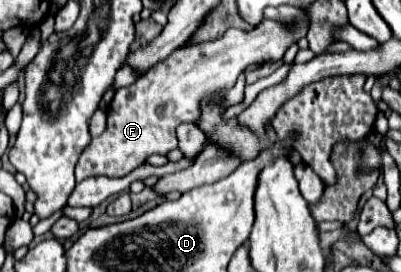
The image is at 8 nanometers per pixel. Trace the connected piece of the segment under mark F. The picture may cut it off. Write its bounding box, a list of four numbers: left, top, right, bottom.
[77,20,309,182]

